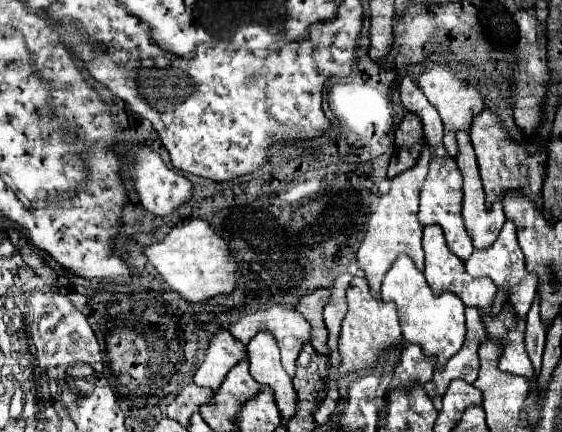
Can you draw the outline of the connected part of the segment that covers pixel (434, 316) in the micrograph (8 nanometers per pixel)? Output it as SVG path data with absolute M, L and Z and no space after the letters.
M398 255L398 259L388 269L388 273L382 281L380 297L384 301L396 303L404 339L408 343L420 345L426 351L426 355L436 357L438 359L436 369L442 369L448 363L448 359L460 351L460 347L464 343L464 333L466 333L464 303L454 293L434 295L424 279L424 273L420 269L416 269L414 261L408 255Z

